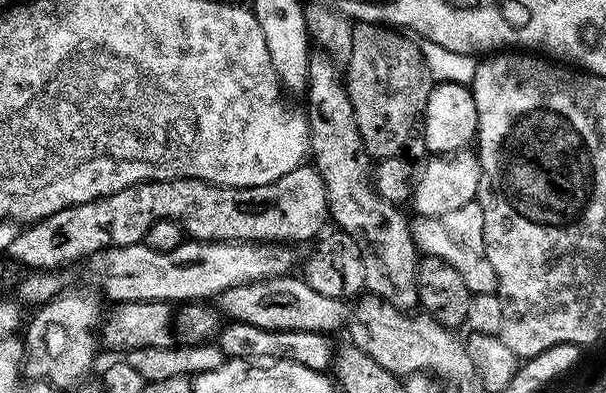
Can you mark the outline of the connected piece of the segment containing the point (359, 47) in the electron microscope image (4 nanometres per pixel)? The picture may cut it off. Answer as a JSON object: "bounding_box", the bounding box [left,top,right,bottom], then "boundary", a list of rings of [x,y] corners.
{"bounding_box":[347,22,435,160],"boundary":[[[358,22],[347,60],[347,88],[355,121],[369,154],[378,160],[424,152],[425,110],[435,80],[418,44],[405,33],[380,23]]]}

